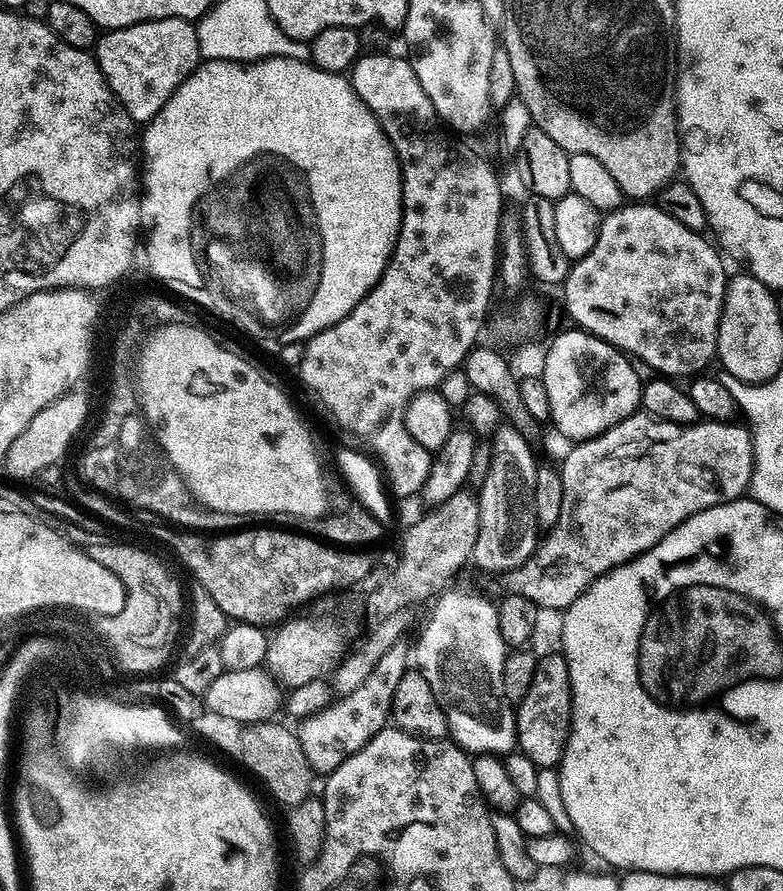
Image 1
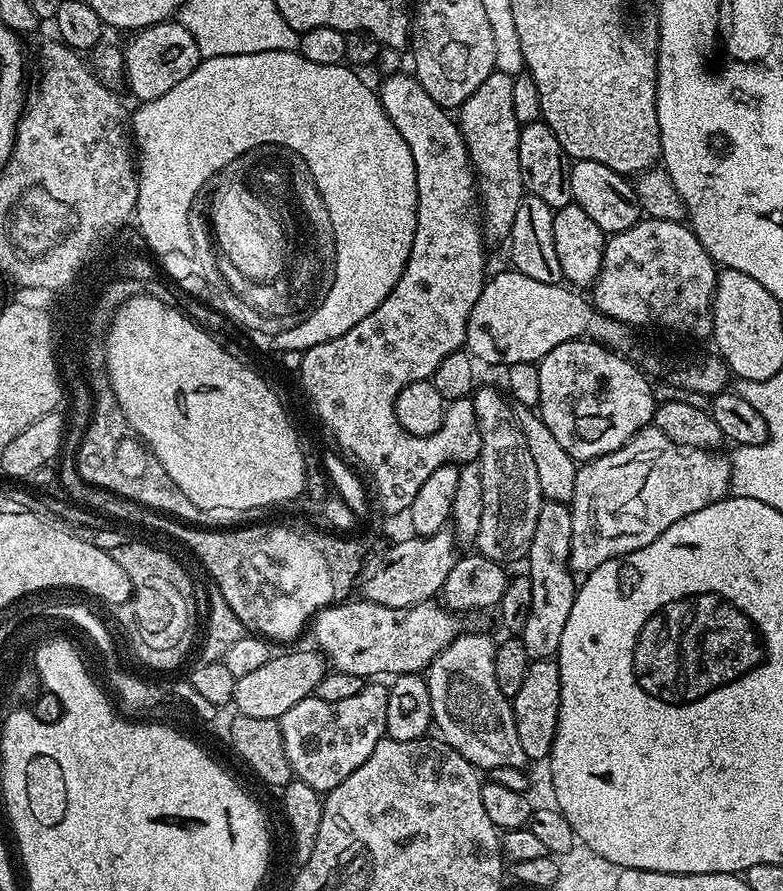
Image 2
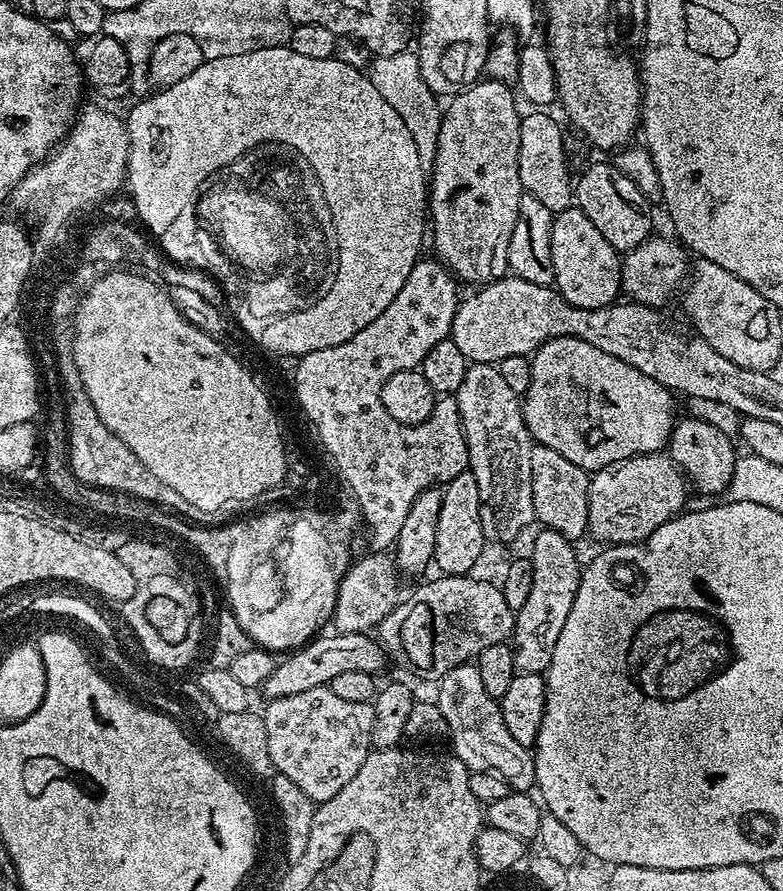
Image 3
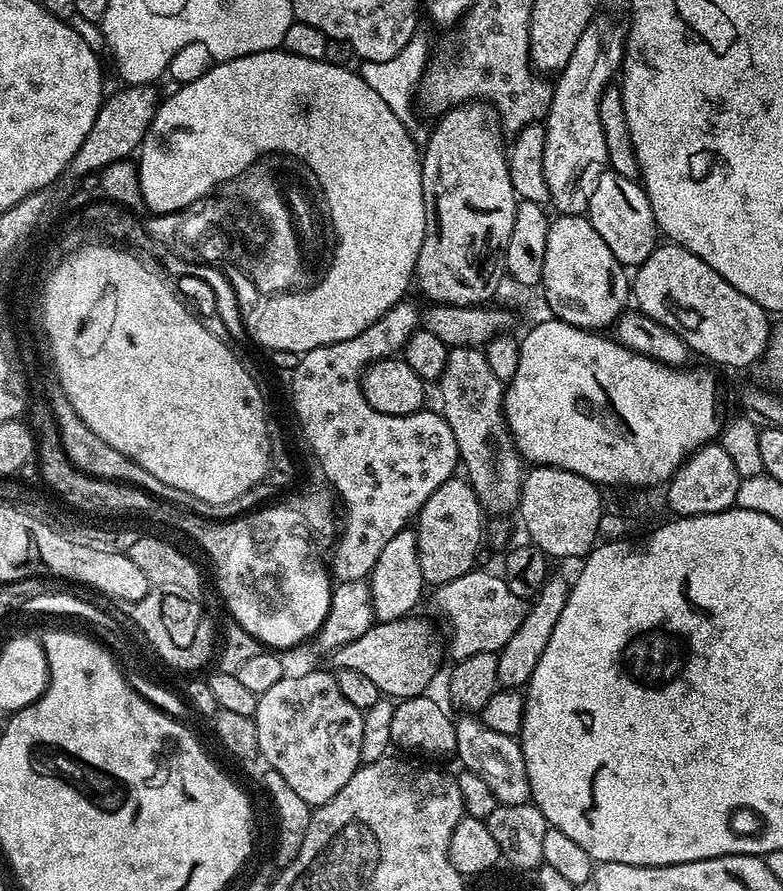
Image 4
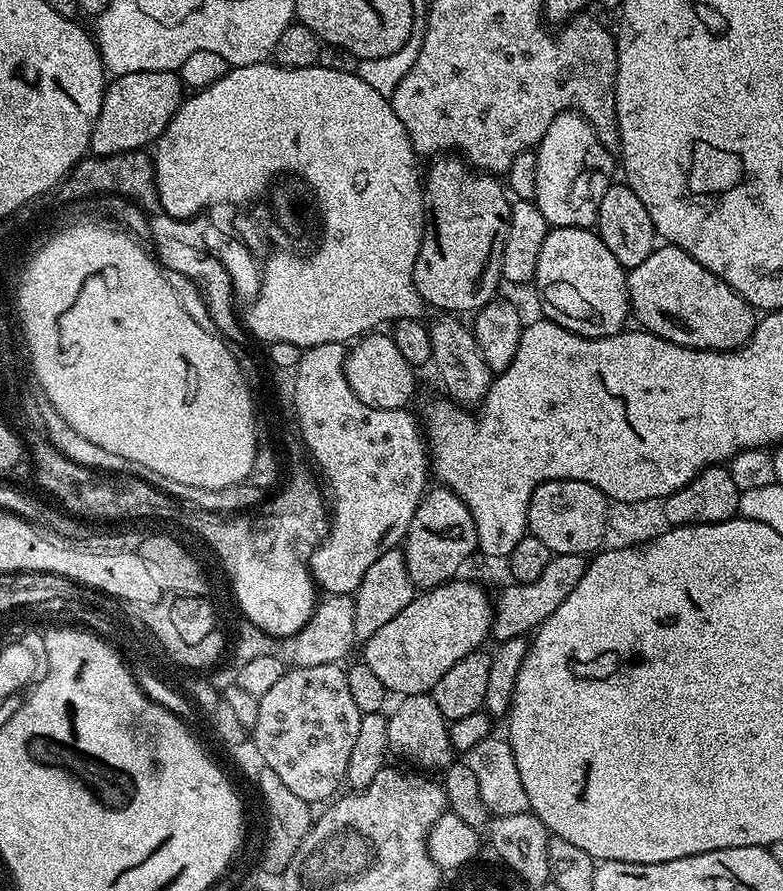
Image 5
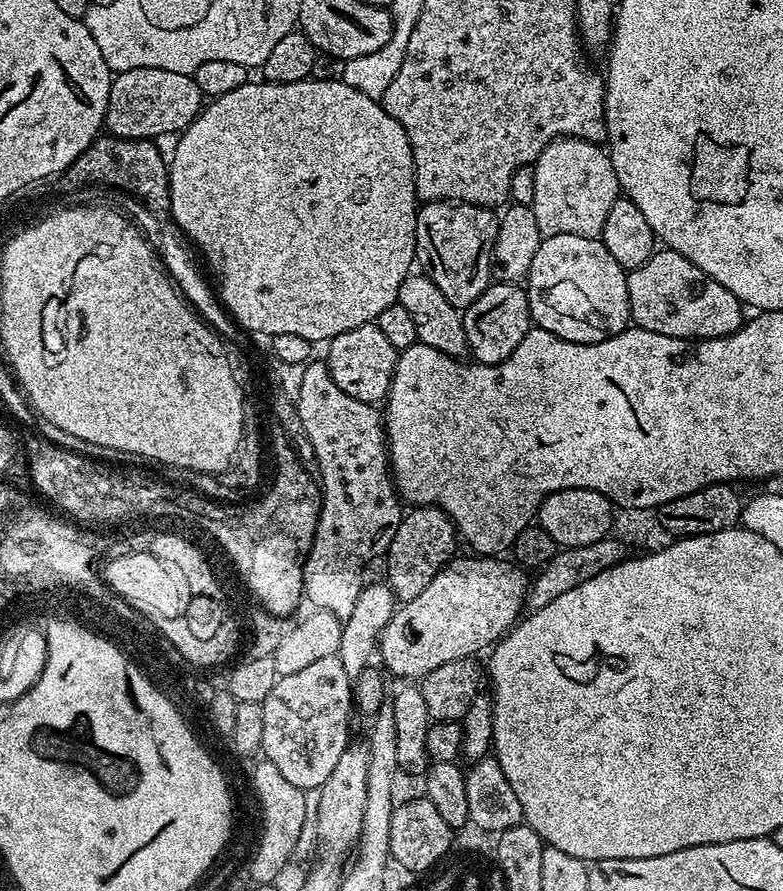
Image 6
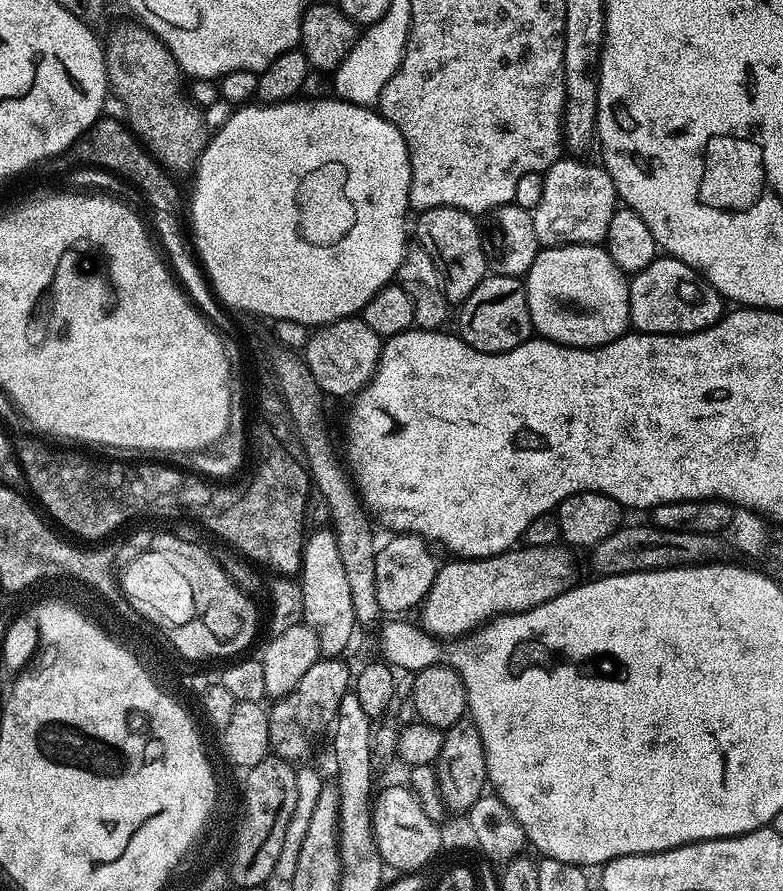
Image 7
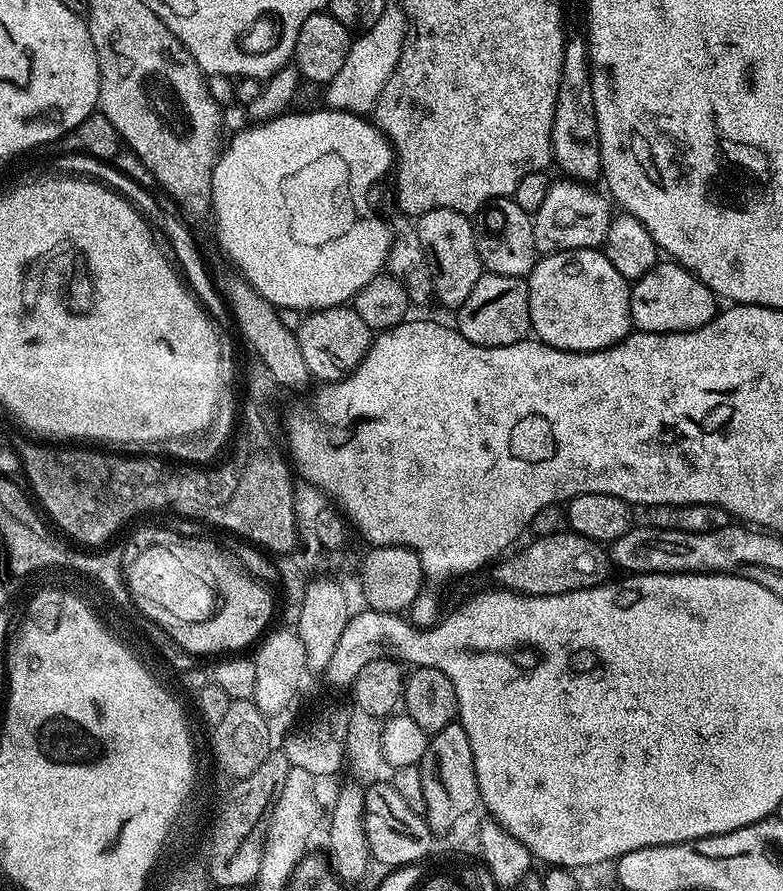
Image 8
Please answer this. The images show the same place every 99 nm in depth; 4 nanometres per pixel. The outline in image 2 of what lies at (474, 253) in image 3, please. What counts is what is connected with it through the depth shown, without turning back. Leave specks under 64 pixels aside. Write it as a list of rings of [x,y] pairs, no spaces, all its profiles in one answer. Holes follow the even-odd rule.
[[[493,70],[486,82],[482,82],[482,86],[460,105],[458,123],[472,159],[472,171],[476,173],[482,231],[489,241],[507,241],[512,235],[514,214],[518,214],[518,202],[522,202],[526,194],[522,166],[518,166],[518,138],[522,126],[518,118],[514,118],[513,77]]]

